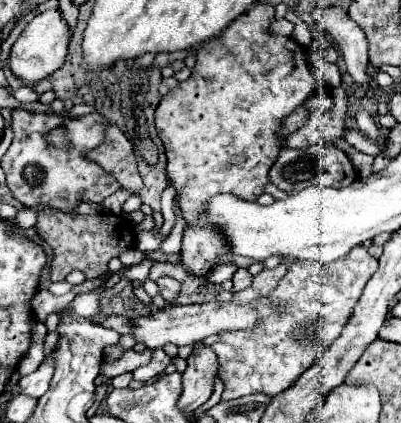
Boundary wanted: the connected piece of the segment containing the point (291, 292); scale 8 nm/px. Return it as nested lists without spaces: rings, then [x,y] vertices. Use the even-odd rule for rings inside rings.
[[[364,245],[354,247],[346,257],[334,263],[294,263],[270,297],[256,301],[262,323],[250,331],[224,333],[222,339],[212,345],[220,359],[220,379],[224,383],[222,401],[240,399],[252,393],[274,397],[280,393],[280,387],[290,387],[290,383],[294,383],[294,379],[298,379],[298,375],[338,339],[364,285],[376,269],[378,259],[374,259]],[[274,303],[284,303],[286,313],[274,315],[270,311]]]

